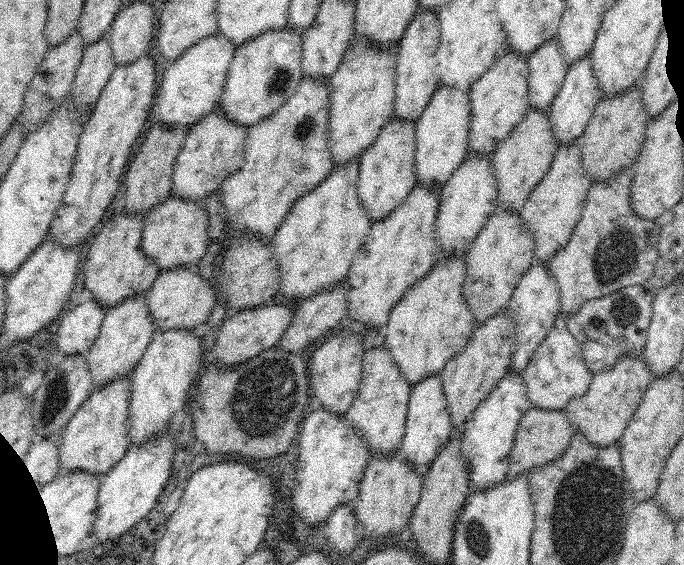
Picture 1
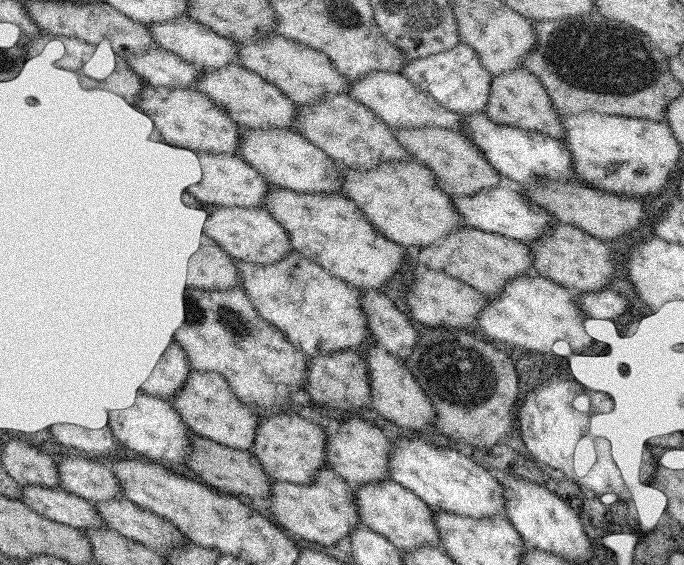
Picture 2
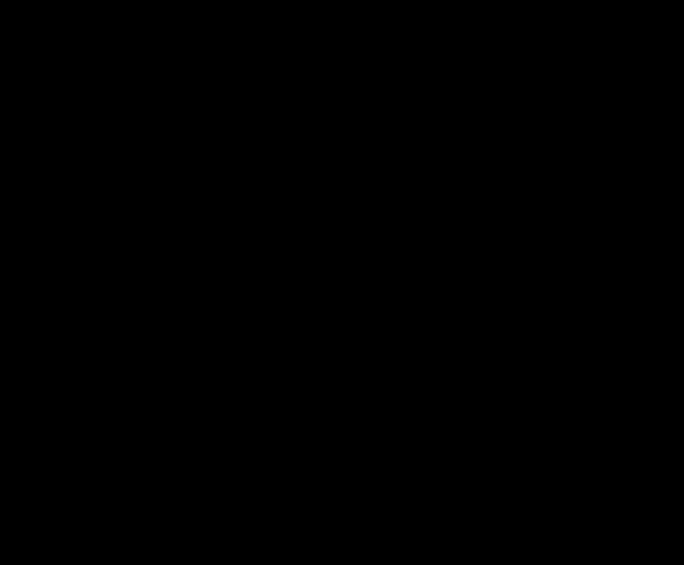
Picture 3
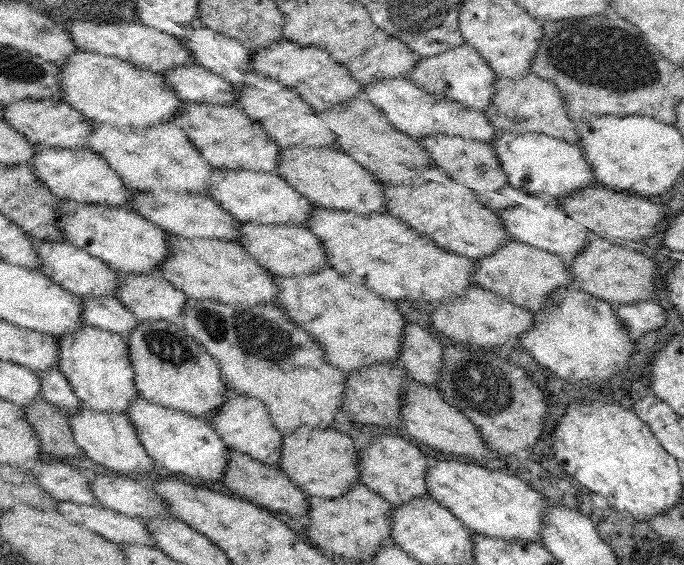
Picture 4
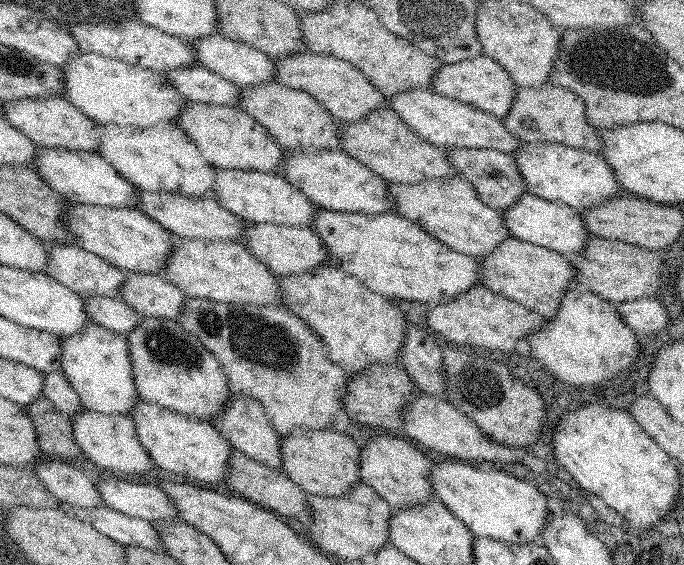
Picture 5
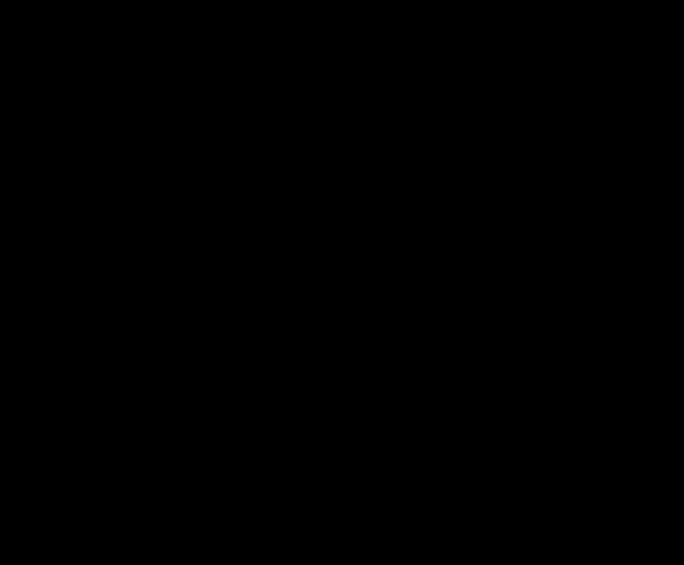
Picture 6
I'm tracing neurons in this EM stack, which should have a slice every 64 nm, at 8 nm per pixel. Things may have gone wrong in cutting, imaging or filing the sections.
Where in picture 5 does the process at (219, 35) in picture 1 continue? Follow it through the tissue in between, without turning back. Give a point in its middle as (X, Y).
(176, 442)

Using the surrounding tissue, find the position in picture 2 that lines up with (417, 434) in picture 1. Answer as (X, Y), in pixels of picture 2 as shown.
(499, 220)

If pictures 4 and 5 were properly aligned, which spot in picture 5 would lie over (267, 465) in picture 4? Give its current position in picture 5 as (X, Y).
(256, 460)

